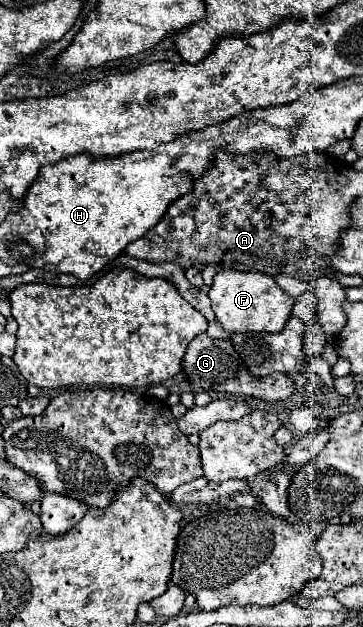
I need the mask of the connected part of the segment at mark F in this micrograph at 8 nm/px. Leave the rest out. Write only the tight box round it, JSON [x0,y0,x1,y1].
[209,268,295,334]

